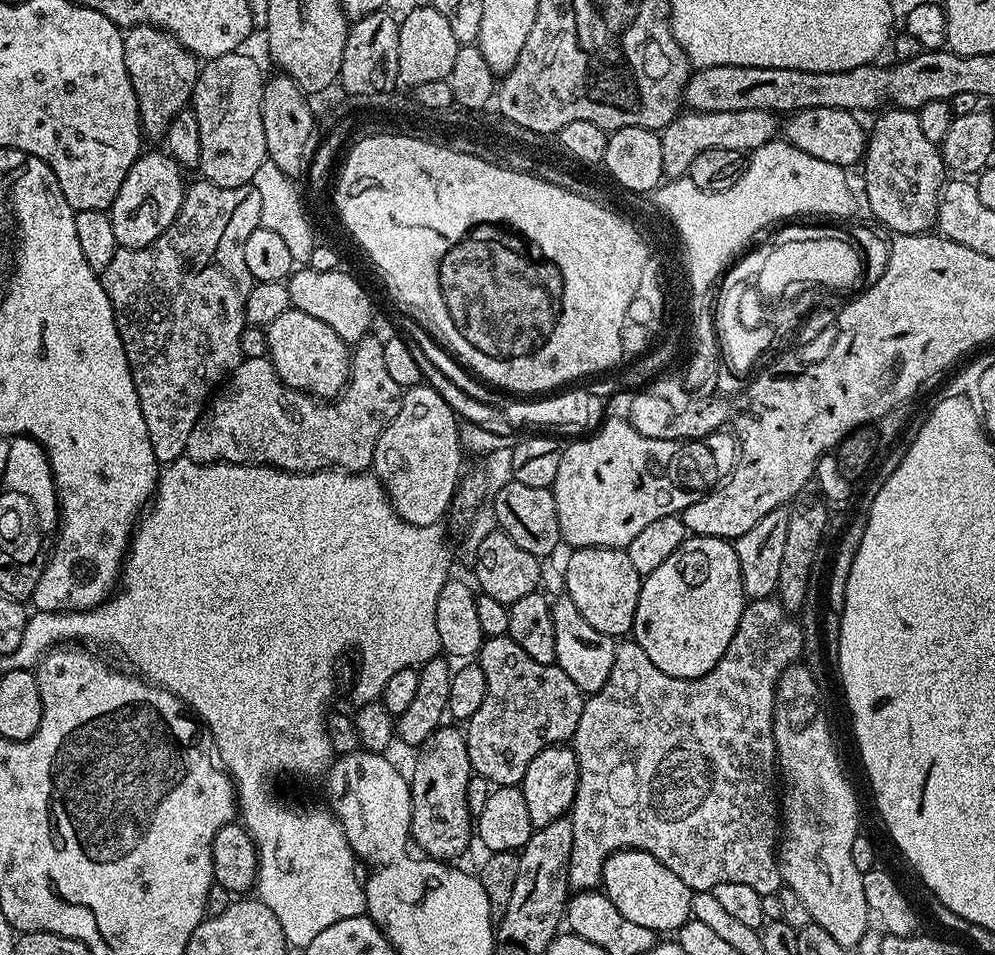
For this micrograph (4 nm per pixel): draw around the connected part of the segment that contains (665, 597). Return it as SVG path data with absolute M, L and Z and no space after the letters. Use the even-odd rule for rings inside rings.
M689 535L682 546L678 546L662 566L658 566L658 570L641 579L638 610L634 610L630 636L638 646L642 646L642 650L646 650L650 662L654 662L662 674L670 674L679 680L693 680L714 670L722 654L726 654L726 646L730 646L730 638L734 638L738 630L745 603L735 543L713 536Z

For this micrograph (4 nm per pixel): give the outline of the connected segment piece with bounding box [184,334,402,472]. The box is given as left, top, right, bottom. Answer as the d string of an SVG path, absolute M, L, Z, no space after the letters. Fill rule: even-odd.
M375 334L365 336L351 353L351 358L352 370L348 385L331 402L325 402L286 386L267 356L245 356L196 419L194 430L190 430L190 438L184 447L187 459L199 464L267 464L270 468L281 468L284 472L364 472L371 469L374 446L384 427L392 421L394 414L398 414L402 390L386 370L384 340L381 337Z

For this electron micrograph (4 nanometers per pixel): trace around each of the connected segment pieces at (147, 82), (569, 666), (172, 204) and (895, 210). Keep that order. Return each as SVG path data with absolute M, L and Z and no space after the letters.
M139 24L124 32L124 57L134 94L138 98L143 135L159 141L170 122L189 107L192 91L201 70L201 61L168 32L149 24Z
M560 594L552 600L552 617L554 618L554 650L556 665L574 681L574 686L585 694L602 690L606 686L606 678L610 678L610 670L614 666L614 654L617 641L613 637L602 634L602 630L594 630L582 614L578 614L578 606L566 594Z
M145 151L141 154L134 166L130 166L130 174L126 174L122 190L118 190L114 198L110 215L114 222L114 238L119 247L144 248L154 242L158 234L172 225L182 206L186 191L185 173L171 156L160 152Z
M884 128L871 129L866 140L862 169L864 168L864 196L868 199L868 208L872 216L880 224L889 228L889 233L898 235L918 235L927 233L936 223L940 190L946 183L946 165L941 149L929 140L888 140L888 132Z

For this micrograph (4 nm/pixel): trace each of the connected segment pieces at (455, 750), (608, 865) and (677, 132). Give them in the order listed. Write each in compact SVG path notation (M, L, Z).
M441 726L426 738L424 744L419 745L416 756L416 765L410 772L412 786L412 826L409 832L413 843L420 846L427 857L441 862L451 861L460 855L472 842L474 836L474 813L468 808L468 783L474 775L470 766L470 754L468 753L468 738L463 731L456 728Z
M621 850L609 856L604 864L602 891L614 902L622 918L630 918L630 922L638 922L638 926L646 926L657 934L675 933L692 915L692 889L649 852Z
M722 110L721 112L685 111L674 117L660 132L662 166L665 177L680 178L687 173L690 162L702 150L738 150L751 154L763 144L771 144L776 136L777 113L766 110Z

